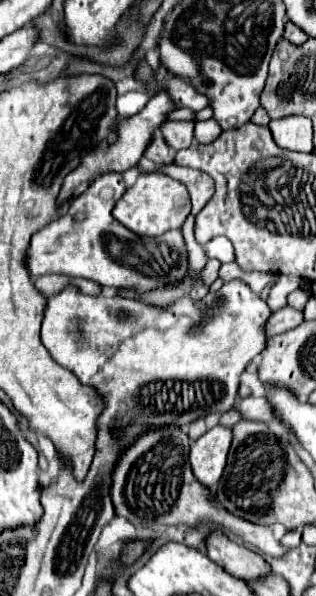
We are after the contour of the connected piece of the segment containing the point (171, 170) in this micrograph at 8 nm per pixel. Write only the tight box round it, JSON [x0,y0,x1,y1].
[160,165,214,215]

